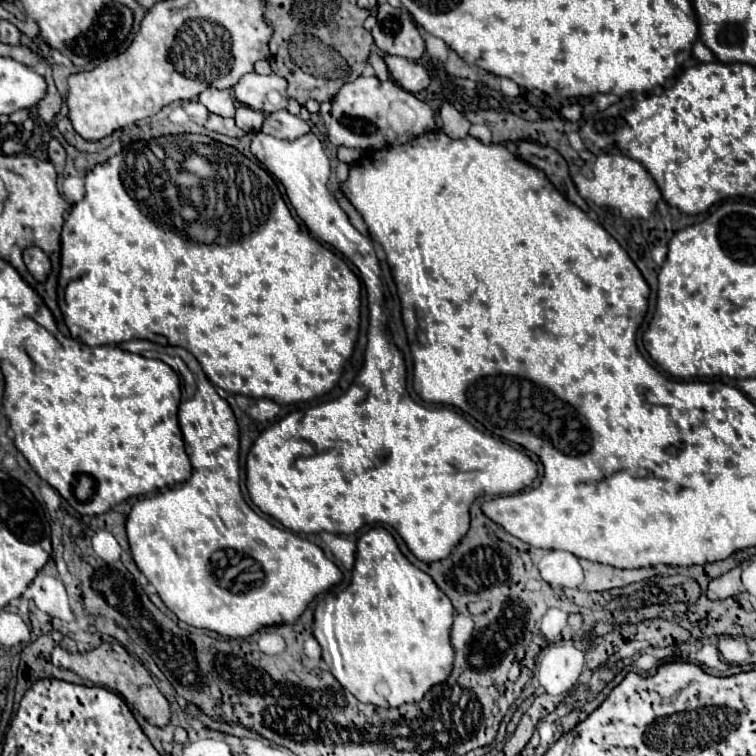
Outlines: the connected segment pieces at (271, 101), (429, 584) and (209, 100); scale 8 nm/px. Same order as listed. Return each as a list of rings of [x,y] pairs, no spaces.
[[[248,73],[232,87],[232,91],[240,103],[248,105],[254,111],[272,113],[288,107],[286,79],[274,73],[272,75]]]
[[[374,527],[370,529],[368,533],[364,533],[358,543],[356,543],[356,563],[354,563],[354,575],[352,575],[352,581],[350,585],[336,595],[328,593],[324,599],[318,601],[316,609],[314,609],[314,637],[316,641],[320,643],[322,649],[322,659],[329,666],[330,672],[336,678],[339,683],[342,683],[344,689],[348,689],[358,701],[362,703],[372,703],[372,705],[378,705],[378,707],[400,707],[402,703],[412,703],[412,701],[420,701],[422,695],[436,683],[442,683],[450,669],[452,669],[452,645],[450,645],[450,637],[448,637],[448,631],[452,627],[452,619],[454,619],[454,607],[450,603],[450,599],[436,587],[436,583],[432,581],[430,575],[426,575],[424,571],[420,571],[418,567],[414,567],[398,549],[394,537],[384,529],[384,527]]]
[[[208,87],[206,91],[200,93],[200,103],[216,115],[222,117],[234,117],[234,105],[232,105],[234,97],[230,91],[220,91],[220,89],[212,89]]]

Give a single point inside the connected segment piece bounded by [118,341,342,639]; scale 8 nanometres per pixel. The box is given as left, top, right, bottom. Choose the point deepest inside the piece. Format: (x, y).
(217, 565)

